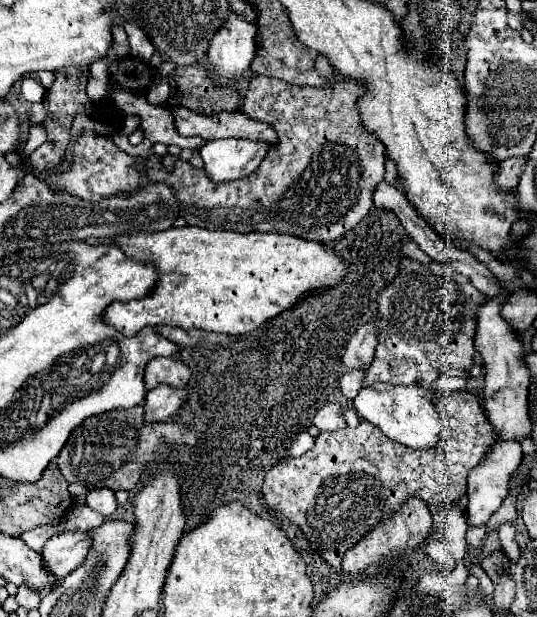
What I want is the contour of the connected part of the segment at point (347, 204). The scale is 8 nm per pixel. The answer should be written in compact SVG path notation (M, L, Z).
M254 76L252 82L250 82L250 88L246 92L246 98L244 98L244 112L254 118L254 120L262 120L262 122L270 122L278 134L278 142L276 146L272 146L266 154L266 158L262 160L262 164L246 178L238 178L238 180L232 180L232 182L214 182L208 178L206 170L198 170L194 168L192 164L184 162L184 160L176 160L174 164L174 170L172 172L166 172L160 164L160 158L158 156L150 156L148 164L150 168L154 166L154 182L168 182L170 186L176 188L176 194L178 194L178 200L182 202L182 216L188 220L188 224L192 226L200 226L200 228L206 228L206 230L234 230L234 232L278 232L278 234L290 234L290 236L298 236L298 238L304 238L304 240L314 240L314 242L330 242L342 234L346 234L346 230L352 230L370 210L372 206L372 192L374 192L374 186L384 178L384 144L376 138L374 132L368 132L362 124L362 118L360 118L360 110L358 110L358 100L360 96L366 94L366 86L364 84L358 84L354 80L344 80L344 82L336 82L332 86L326 86L326 88L310 88L310 86L294 86L294 84L288 84L284 80L278 80L278 78L270 78L270 76Z

